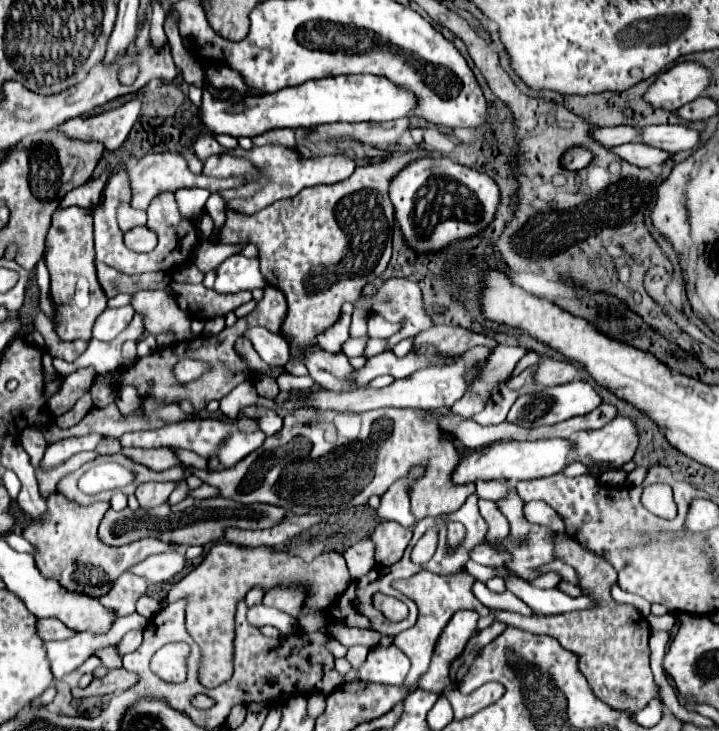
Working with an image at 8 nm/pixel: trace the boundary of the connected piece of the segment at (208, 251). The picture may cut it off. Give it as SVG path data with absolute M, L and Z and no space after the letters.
M198 242L198 248L194 250L194 258L192 262L202 270L202 272L210 272L214 268L218 268L228 256L238 254L242 246L228 246L228 244L210 244L206 242Z

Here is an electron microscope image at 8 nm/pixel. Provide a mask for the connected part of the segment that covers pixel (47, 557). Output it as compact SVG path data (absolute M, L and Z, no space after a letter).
M58 492L48 498L48 510L40 518L36 518L36 522L30 528L24 530L24 538L38 550L34 558L44 576L58 580L68 590L88 592L100 598L110 590L110 582L118 580L118 576L122 576L130 566L142 562L152 554L176 548L176 544L160 538L142 538L124 546L104 544L98 538L98 524L106 512L106 506L106 502L82 506L78 502L66 500Z

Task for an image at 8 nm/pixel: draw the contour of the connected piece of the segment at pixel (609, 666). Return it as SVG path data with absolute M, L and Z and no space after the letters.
M554 534L555 555L558 560L570 564L578 574L578 586L582 594L592 590L596 602L594 608L566 612L558 616L522 616L514 612L500 612L498 620L510 626L530 630L532 634L546 634L556 638L564 648L580 656L580 672L586 676L592 692L616 710L626 710L636 714L652 698L658 696L656 684L650 672L650 626L648 620L630 604L620 604L610 596L610 589L617 581L617 572L592 552L584 552L570 536Z

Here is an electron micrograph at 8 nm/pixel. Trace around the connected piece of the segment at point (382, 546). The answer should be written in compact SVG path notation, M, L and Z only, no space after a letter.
M395 521L380 522L370 535L375 544L375 562L380 566L390 566L398 562L412 538L413 527L404 528Z

